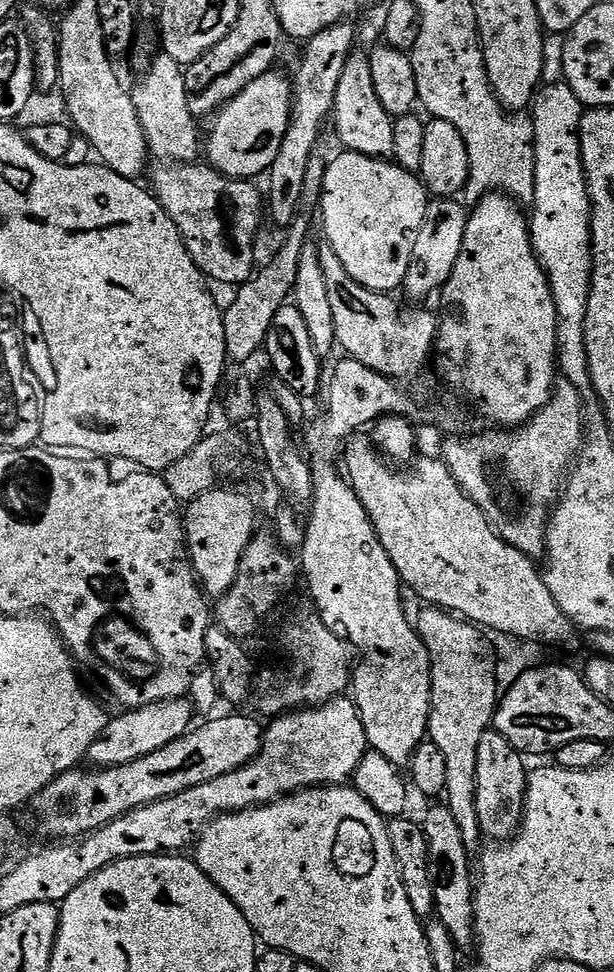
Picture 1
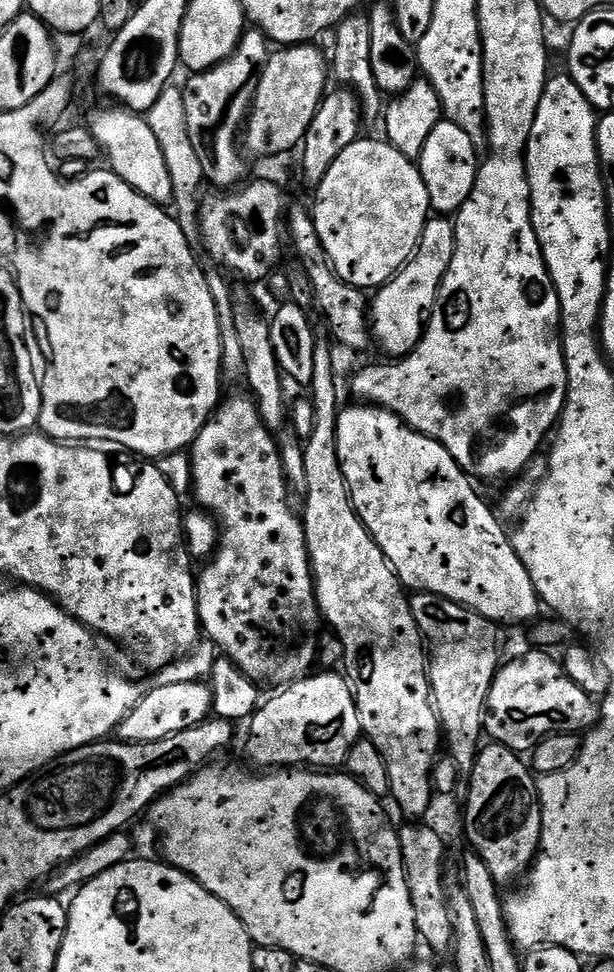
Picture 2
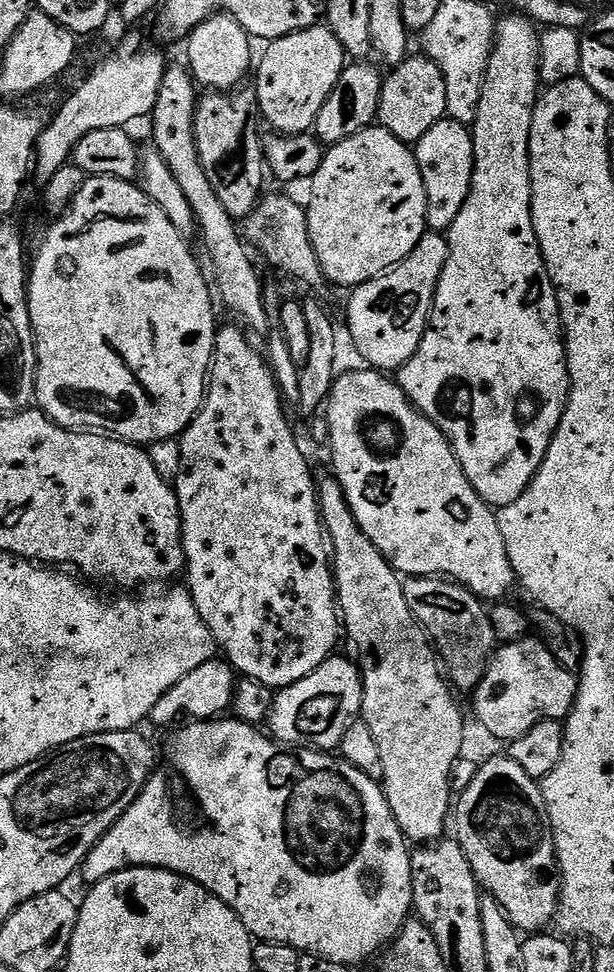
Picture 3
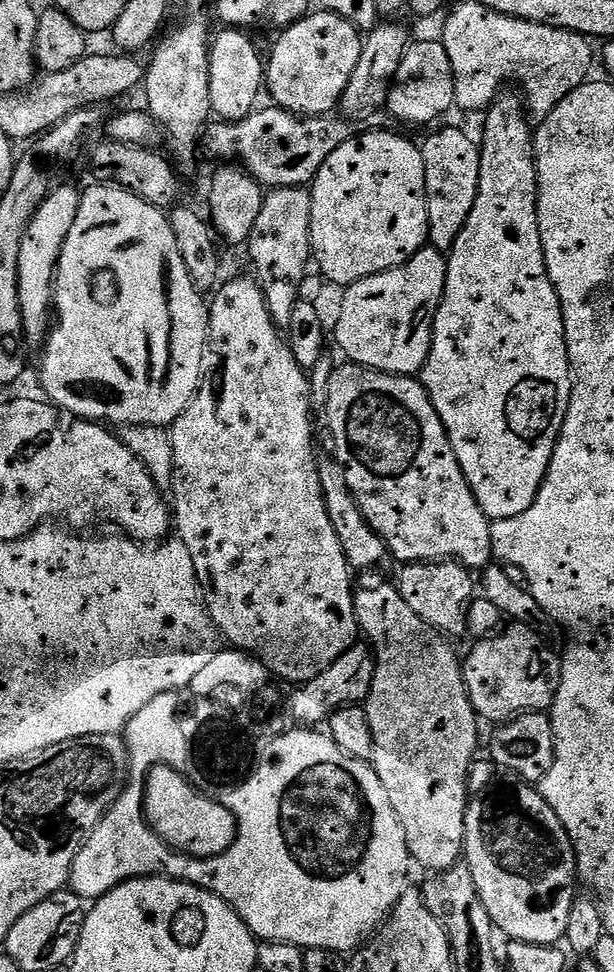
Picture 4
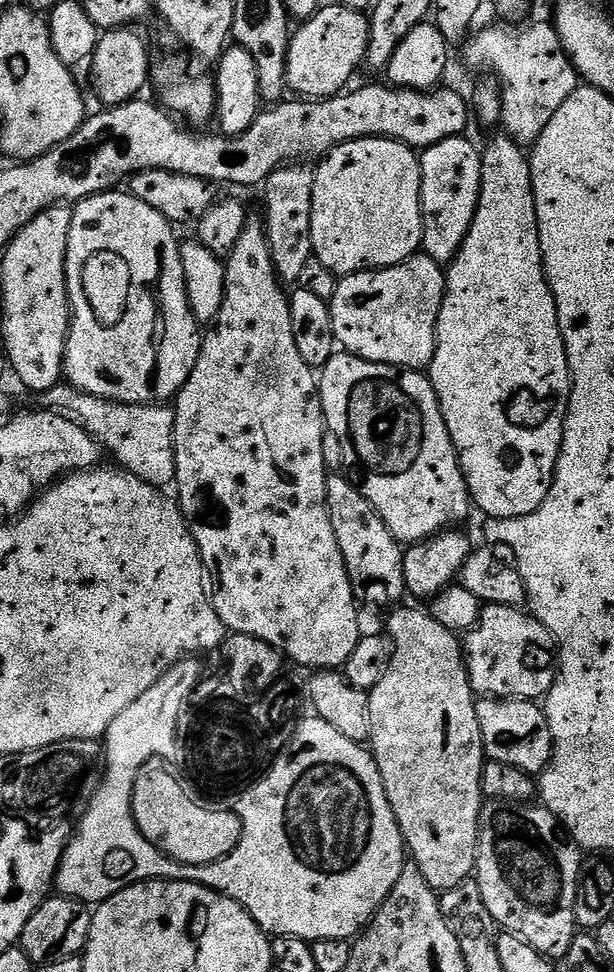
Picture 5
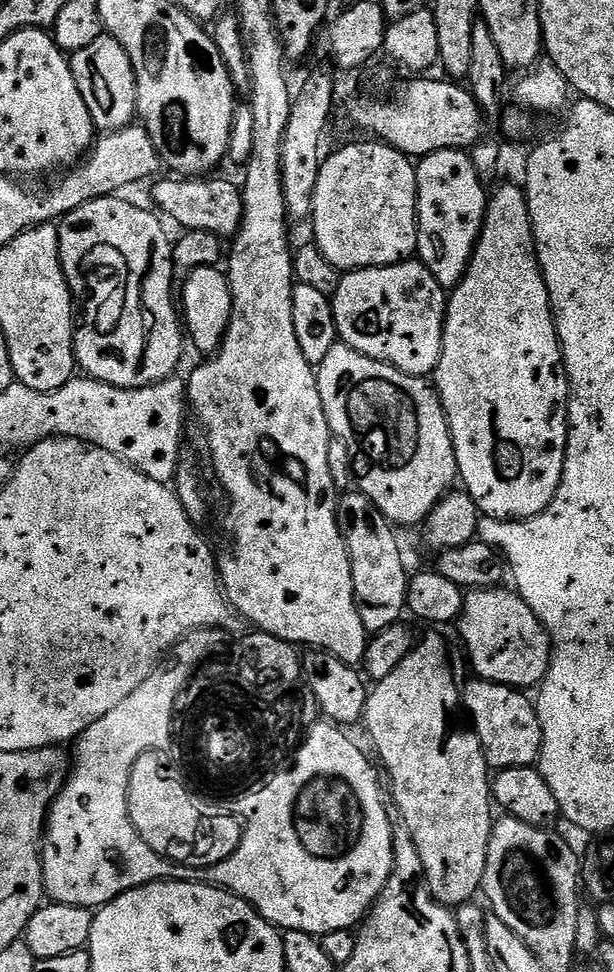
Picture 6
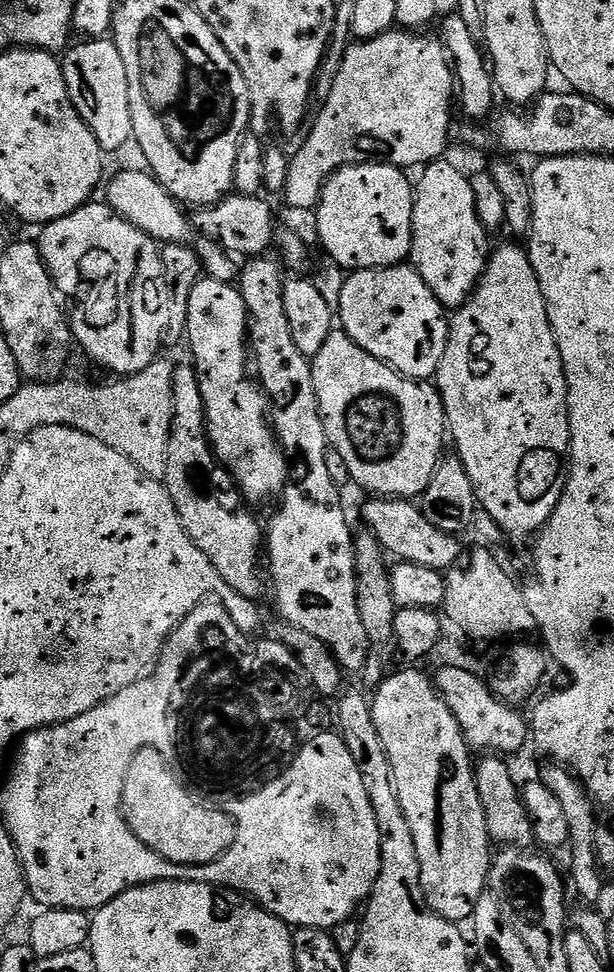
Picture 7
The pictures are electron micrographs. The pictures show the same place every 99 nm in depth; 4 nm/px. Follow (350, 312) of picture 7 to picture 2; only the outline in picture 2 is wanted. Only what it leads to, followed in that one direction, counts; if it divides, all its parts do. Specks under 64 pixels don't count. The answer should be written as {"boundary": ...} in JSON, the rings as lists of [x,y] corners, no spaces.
{"boundary":[[[433,215],[420,235],[416,255],[391,280],[375,289],[370,300],[370,336],[375,343],[376,340],[380,343],[382,351],[389,352],[389,357],[403,358],[416,349],[436,305],[436,294],[450,270],[455,245],[455,223],[447,215]]]}

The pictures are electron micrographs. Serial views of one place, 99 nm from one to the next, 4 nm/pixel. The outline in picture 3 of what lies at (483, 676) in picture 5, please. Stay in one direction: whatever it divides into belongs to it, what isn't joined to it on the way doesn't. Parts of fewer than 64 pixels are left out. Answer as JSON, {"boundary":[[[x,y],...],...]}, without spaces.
{"boundary":[[[513,640],[500,646],[497,652],[495,649],[489,659],[488,671],[474,693],[476,716],[494,739],[511,742],[534,730],[543,720],[567,720],[576,704],[577,687],[577,677],[554,658],[543,640]]]}

